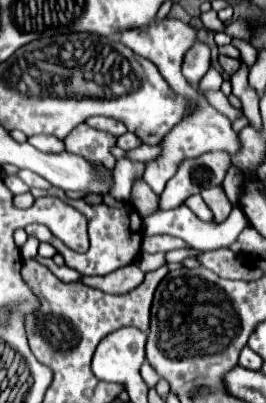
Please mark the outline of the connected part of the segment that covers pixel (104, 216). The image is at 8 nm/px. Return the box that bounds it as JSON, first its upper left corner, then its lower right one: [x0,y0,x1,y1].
[26,187,142,275]

